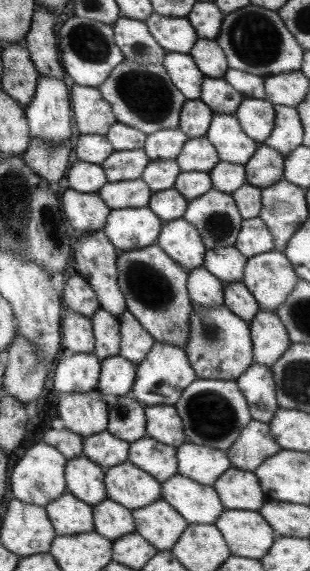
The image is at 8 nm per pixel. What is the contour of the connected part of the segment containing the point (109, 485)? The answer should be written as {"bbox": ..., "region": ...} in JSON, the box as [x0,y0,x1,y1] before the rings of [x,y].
{"bbox":[104,461,160,510],"region":[[[129,461],[104,469],[107,499],[127,510],[137,510],[160,500],[160,482]]]}

